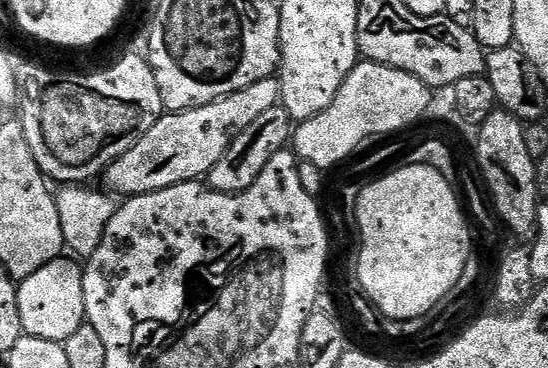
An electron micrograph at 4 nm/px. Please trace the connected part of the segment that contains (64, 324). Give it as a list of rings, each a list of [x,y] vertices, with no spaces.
[[[60,258],[41,266],[41,270],[37,270],[35,274],[29,274],[29,278],[25,278],[18,285],[21,326],[26,335],[62,342],[69,338],[69,334],[73,334],[73,330],[77,330],[85,322],[83,270],[78,263],[74,264],[76,263],[74,259],[71,259],[72,261],[67,259],[71,258]]]

